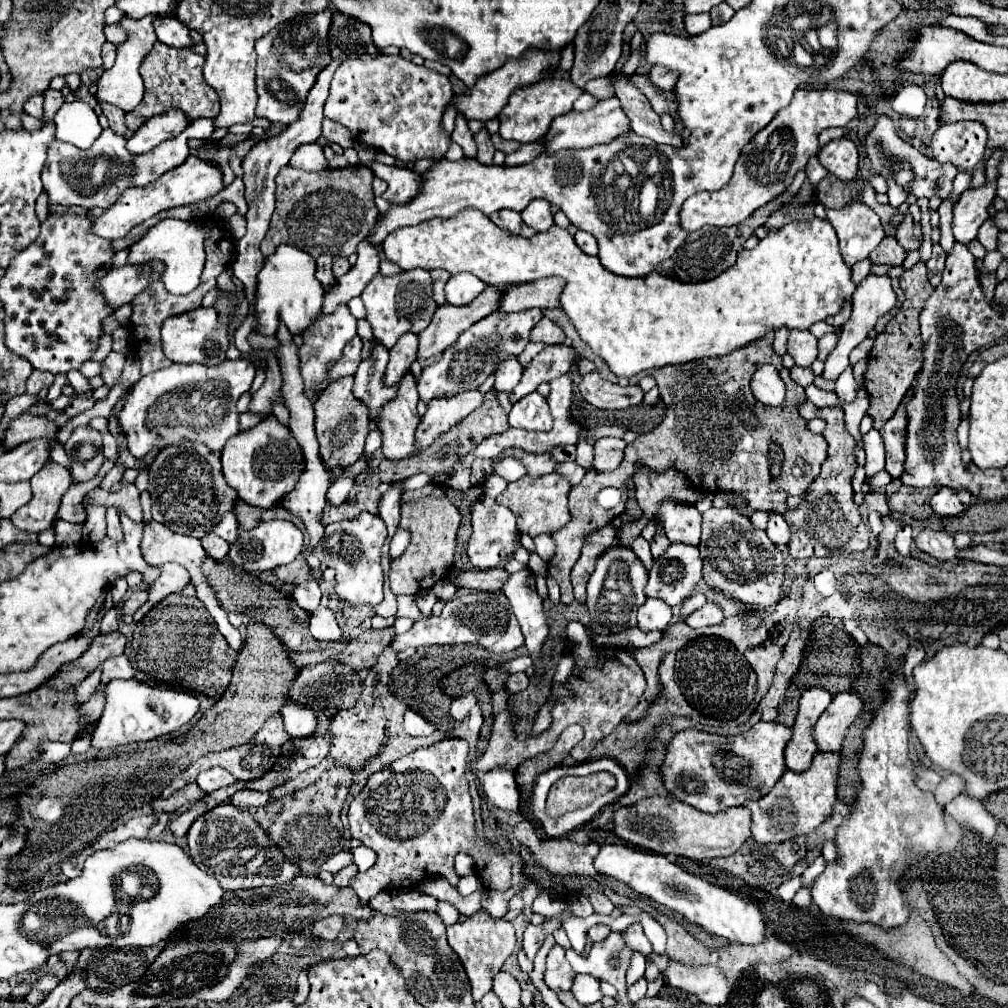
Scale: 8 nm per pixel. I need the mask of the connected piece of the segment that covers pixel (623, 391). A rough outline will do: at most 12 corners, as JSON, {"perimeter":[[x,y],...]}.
{"perimeter":[[597,371],[579,393],[597,409],[627,409],[643,401],[639,385],[613,385]]}

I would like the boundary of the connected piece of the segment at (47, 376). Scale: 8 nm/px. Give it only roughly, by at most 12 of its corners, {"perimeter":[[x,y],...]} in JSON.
{"perimeter":[[33,371],[27,379],[27,393],[37,395],[53,385],[51,373]]}

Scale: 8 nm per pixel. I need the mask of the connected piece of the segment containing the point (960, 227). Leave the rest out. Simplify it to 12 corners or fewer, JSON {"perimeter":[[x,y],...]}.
{"perimeter":[[1005,149],[987,159],[987,183],[967,189],[953,207],[953,237],[971,243],[989,217],[997,191],[997,167]]}

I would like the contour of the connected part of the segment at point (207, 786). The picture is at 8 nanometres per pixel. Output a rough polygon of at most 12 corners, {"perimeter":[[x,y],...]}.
{"perimeter":[[221,767],[199,773],[195,783],[201,791],[233,785],[235,779]]}

